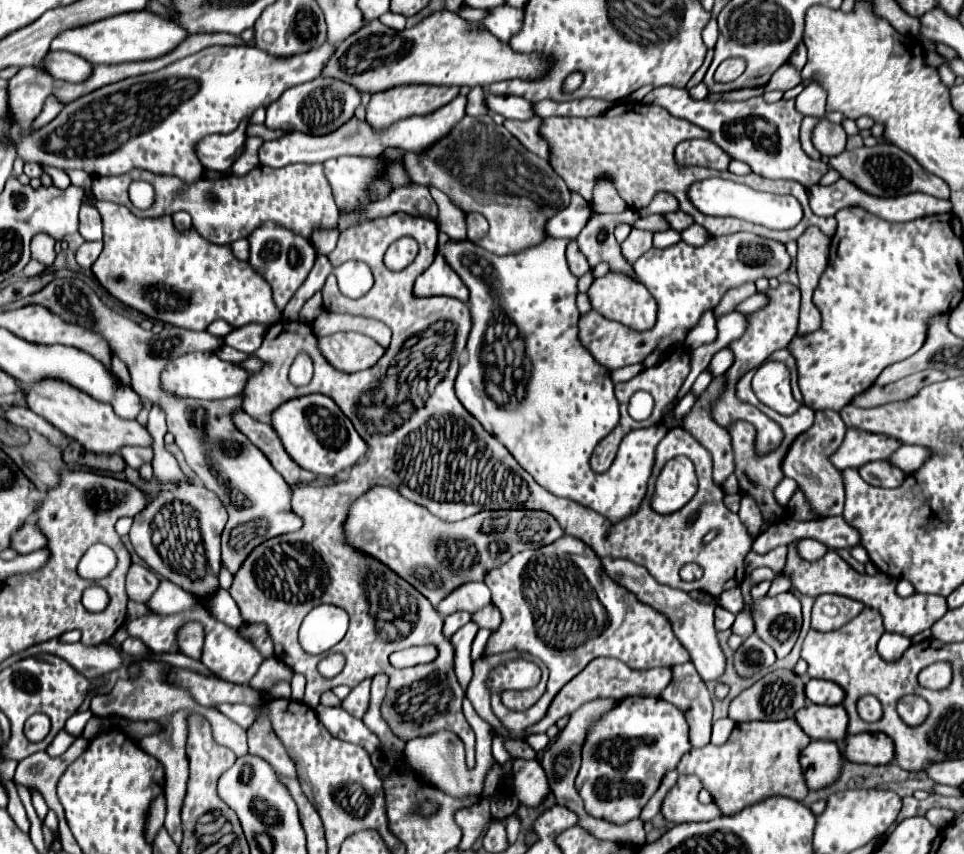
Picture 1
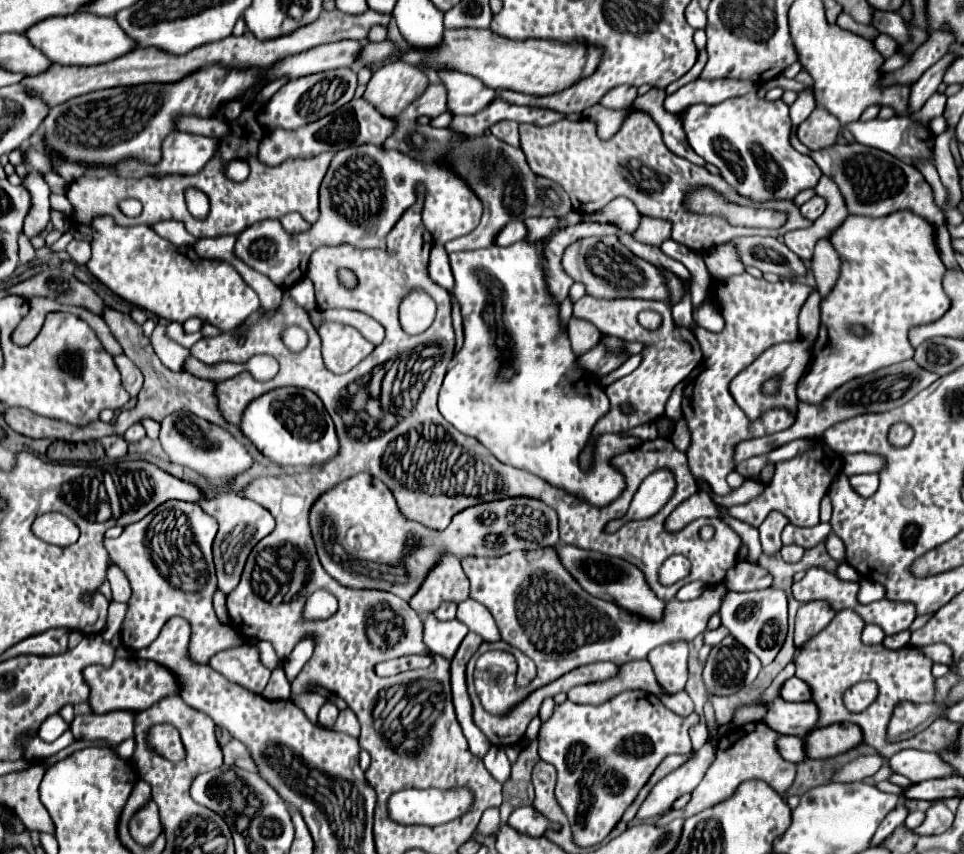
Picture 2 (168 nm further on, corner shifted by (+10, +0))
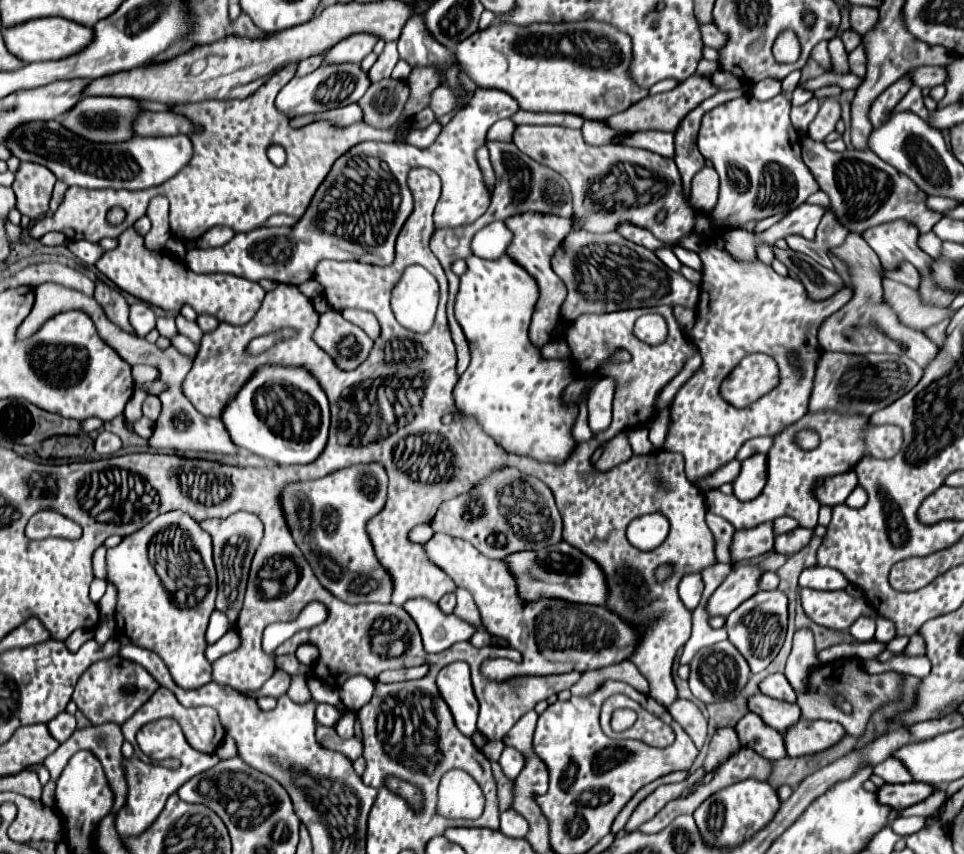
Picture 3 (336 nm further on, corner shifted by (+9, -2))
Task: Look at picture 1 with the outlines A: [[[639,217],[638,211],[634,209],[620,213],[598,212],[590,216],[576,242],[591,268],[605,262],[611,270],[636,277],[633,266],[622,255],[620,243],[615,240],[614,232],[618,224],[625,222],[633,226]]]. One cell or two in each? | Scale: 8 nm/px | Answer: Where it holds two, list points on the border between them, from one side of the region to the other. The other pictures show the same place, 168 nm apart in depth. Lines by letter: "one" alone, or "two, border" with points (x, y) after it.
A: one

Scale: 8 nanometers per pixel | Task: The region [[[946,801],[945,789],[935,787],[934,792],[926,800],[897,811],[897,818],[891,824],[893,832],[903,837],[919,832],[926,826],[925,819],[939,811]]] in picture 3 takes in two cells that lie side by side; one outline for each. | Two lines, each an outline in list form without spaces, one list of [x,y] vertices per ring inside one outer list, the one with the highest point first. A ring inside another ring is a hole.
[[[935,787],[934,792],[926,800],[922,800],[922,802],[918,802],[918,804],[914,804],[913,806],[908,806],[908,808],[898,810],[897,817],[922,817],[928,819],[936,811],[939,811],[946,801],[945,789]]]
[[[897,817],[891,824],[893,832],[903,837],[919,832],[925,826],[925,819],[922,817]]]

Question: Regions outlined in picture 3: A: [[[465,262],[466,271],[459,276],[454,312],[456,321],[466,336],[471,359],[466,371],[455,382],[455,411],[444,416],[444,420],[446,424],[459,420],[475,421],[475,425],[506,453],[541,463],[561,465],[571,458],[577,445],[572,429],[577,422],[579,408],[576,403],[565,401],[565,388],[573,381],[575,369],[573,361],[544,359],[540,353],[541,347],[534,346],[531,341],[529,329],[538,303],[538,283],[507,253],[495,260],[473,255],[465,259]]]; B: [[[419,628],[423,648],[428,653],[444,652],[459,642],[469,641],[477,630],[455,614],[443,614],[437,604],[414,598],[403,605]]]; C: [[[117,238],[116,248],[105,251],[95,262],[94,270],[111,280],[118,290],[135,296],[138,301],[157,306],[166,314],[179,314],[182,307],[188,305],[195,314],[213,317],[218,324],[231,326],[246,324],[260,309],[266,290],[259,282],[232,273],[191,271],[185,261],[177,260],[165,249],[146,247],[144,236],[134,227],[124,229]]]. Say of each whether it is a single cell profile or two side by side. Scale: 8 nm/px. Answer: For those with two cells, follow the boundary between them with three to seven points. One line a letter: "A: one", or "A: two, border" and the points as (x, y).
A: one
B: one
C: one

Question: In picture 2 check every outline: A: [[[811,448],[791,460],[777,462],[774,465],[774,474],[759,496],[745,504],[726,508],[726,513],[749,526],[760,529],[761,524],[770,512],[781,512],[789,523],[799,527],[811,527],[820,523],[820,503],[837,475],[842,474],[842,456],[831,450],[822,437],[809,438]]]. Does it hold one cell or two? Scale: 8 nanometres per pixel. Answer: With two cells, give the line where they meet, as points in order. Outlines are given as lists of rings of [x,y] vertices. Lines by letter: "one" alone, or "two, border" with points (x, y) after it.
A: one

